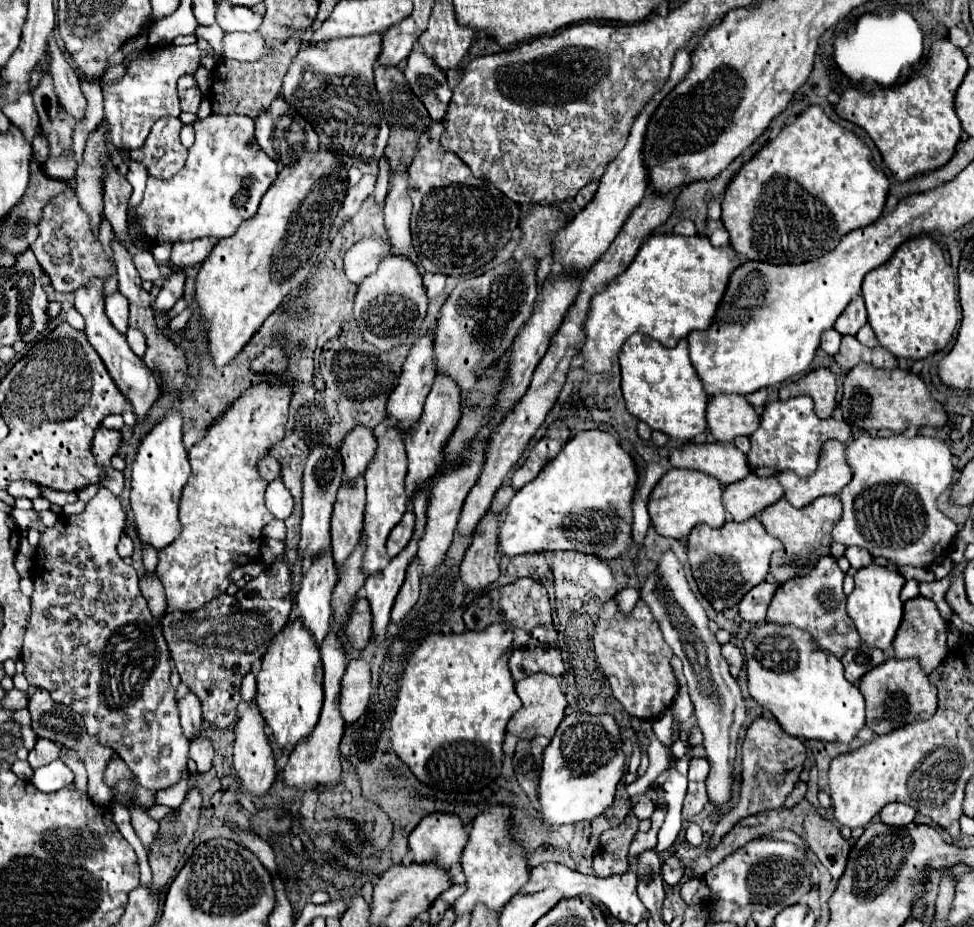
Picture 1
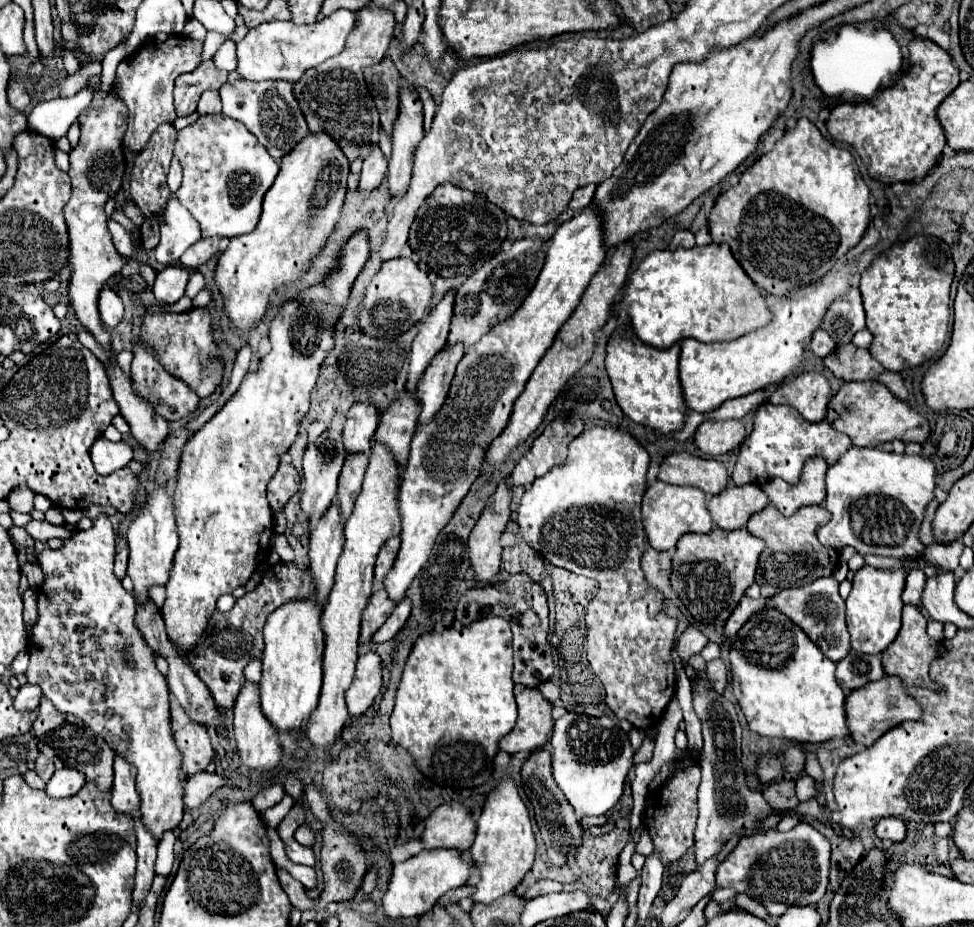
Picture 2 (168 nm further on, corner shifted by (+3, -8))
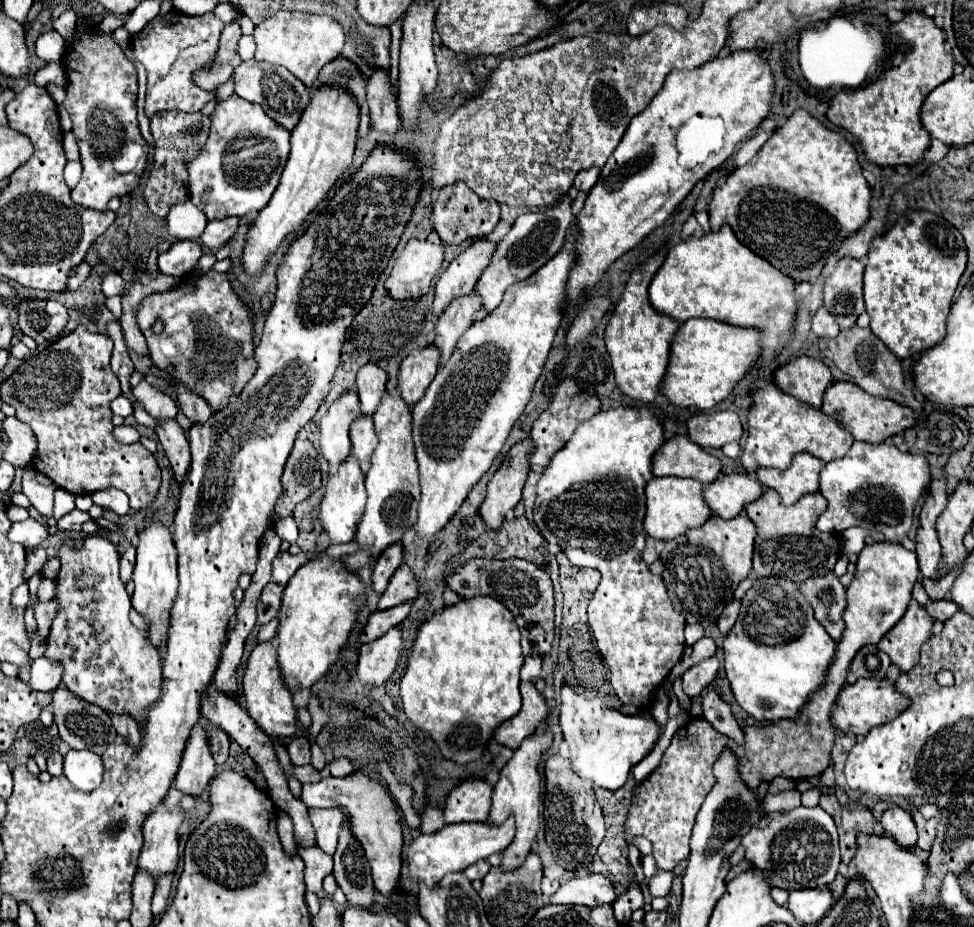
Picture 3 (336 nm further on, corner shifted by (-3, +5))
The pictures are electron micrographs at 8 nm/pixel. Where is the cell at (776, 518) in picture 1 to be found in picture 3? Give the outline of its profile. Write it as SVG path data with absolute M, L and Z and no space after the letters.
M772 489L764 491L764 495L758 501L744 507L746 515L758 529L754 545L754 573L758 577L778 575L782 579L802 583L808 577L824 575L830 569L834 569L842 553L840 539L832 533L822 533L816 529L816 519L826 511L826 507L826 499L820 493L804 495L798 503L788 507Z

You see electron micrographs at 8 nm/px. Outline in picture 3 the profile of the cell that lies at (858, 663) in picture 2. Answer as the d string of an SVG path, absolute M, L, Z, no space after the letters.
M864 645L848 667L846 683L856 683L856 679L860 677L884 679L888 667L890 667L890 657L884 651L880 651L876 645Z

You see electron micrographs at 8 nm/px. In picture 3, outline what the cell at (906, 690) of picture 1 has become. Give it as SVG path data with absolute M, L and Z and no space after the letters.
M858 679L856 683L842 687L838 695L838 707L830 715L830 721L836 729L844 733L854 733L858 737L864 737L872 727L884 725L894 717L898 717L906 707L910 707L910 703L912 703L910 697L900 695L900 691L896 691L890 679Z

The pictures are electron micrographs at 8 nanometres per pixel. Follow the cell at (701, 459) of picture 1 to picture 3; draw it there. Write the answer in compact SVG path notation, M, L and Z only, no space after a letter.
M676 435L668 439L656 453L652 461L652 473L656 477L692 477L704 485L718 479L722 463L718 457L706 453L700 445L692 443L688 435Z

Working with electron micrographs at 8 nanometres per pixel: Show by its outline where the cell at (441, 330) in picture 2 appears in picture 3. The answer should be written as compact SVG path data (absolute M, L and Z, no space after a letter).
M478 239L444 269L444 273L436 283L434 305L432 305L434 315L444 313L444 309L452 299L470 295L474 291L474 285L482 275L482 271L486 269L486 265L490 263L494 249L496 245L490 243L488 239Z

